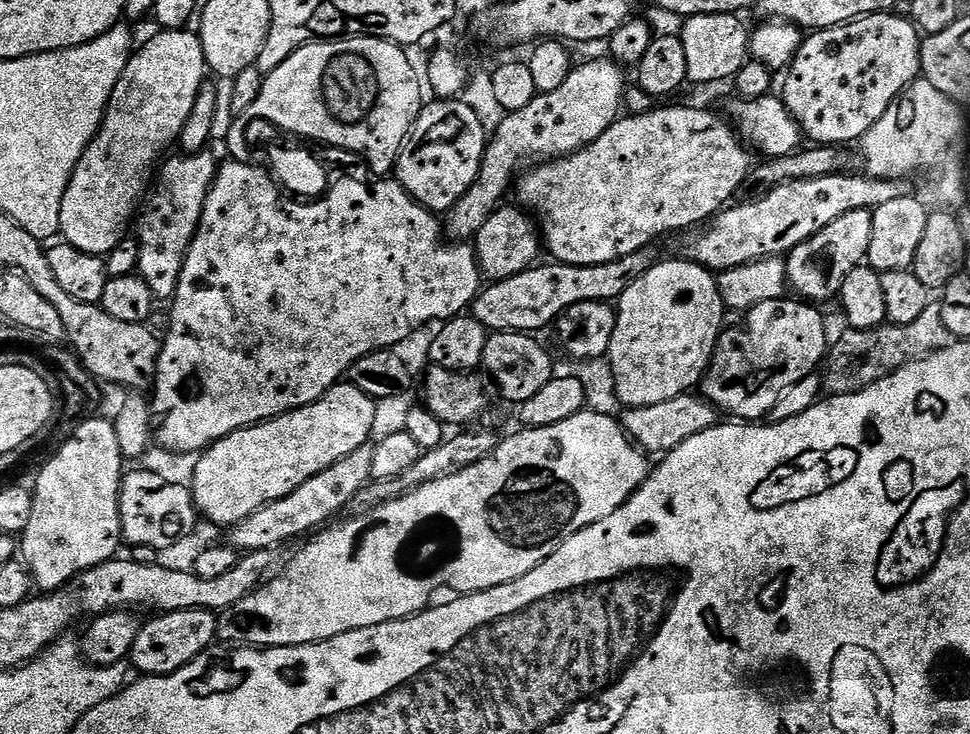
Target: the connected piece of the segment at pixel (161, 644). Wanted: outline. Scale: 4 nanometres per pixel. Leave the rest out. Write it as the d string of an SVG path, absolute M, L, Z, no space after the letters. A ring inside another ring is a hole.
M201 608L190 610L178 610L177 612L165 612L151 617L152 621L141 627L138 638L134 638L134 646L130 653L130 664L137 668L137 673L145 676L169 676L171 672L177 672L182 666L186 666L194 658L198 658L203 652L209 651L216 640L217 613L207 612Z

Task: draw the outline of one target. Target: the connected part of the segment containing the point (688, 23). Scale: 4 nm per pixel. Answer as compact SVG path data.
M727 12L726 14L702 14L689 16L678 29L682 42L682 50L686 52L687 83L716 84L719 80L731 81L737 70L742 67L748 51L750 39L749 29L744 29L739 15Z

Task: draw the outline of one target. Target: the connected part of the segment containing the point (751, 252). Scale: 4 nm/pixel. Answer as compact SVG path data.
M835 172L822 178L791 180L772 188L764 196L718 212L698 236L688 244L685 257L711 272L737 268L756 260L776 258L810 239L843 214L871 211L894 198L910 194L909 183L874 179L866 174L850 176Z

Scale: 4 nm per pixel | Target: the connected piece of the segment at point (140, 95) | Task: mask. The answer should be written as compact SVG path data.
M160 30L157 36L152 36L144 45L137 47L133 51L132 57L126 62L126 70L118 78L118 82L112 91L112 97L108 103L108 108L104 112L104 121L100 124L96 137L88 143L88 148L82 154L70 182L66 186L66 194L62 198L62 214L60 215L60 236L69 244L73 244L78 250L86 254L107 257L108 253L120 245L120 241L125 239L124 227L129 227L130 221L137 215L138 205L143 201L154 176L154 169L158 161L169 151L168 147L175 145L182 134L182 126L186 126L186 118L190 118L190 109L194 106L194 98L198 98L198 90L206 83L206 65L204 62L204 51L199 35L192 30Z

